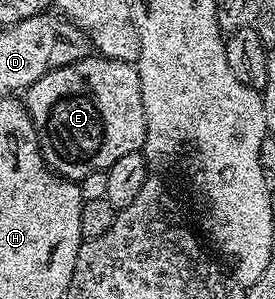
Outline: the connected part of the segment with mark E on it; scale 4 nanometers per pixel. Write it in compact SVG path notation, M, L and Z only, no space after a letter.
M88 55L79 61L69 63L65 67L57 67L53 71L41 75L41 79L37 79L37 83L33 83L28 87L25 91L25 104L27 106L27 114L31 117L35 134L39 140L39 154L43 156L43 162L47 164L47 168L52 173L64 177L66 181L78 183L85 179L85 175L104 172L109 167L113 167L113 163L117 163L117 159L121 159L124 155L140 152L145 143L147 128L145 127L145 107L141 103L141 79L139 78L138 68L127 61L109 59L102 55Z

